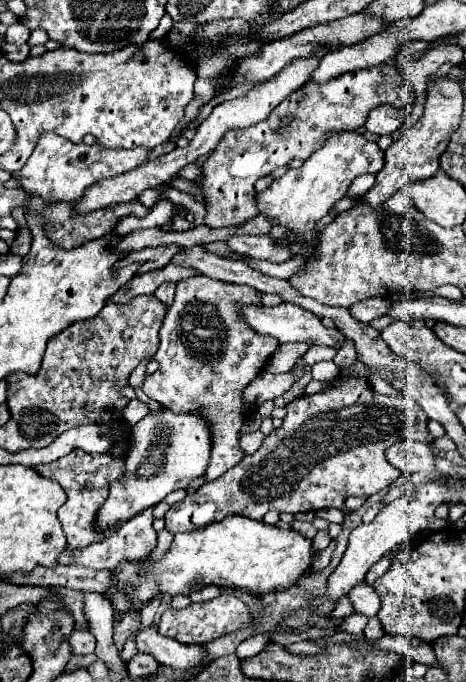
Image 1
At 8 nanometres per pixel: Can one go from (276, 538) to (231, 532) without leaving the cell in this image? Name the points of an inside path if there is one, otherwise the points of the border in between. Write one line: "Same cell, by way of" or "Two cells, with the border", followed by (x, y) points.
Same cell, by way of (253, 531)

